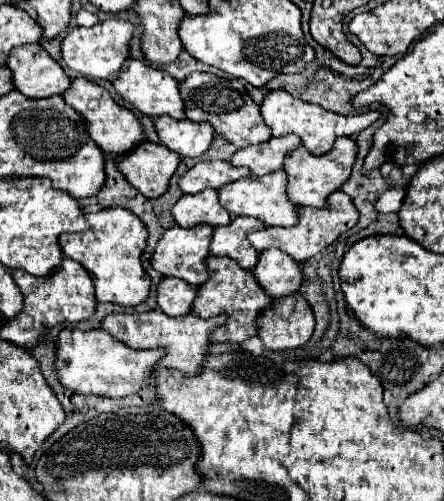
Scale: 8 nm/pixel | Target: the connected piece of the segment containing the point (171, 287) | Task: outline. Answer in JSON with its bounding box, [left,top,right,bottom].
[157,277,197,317]

